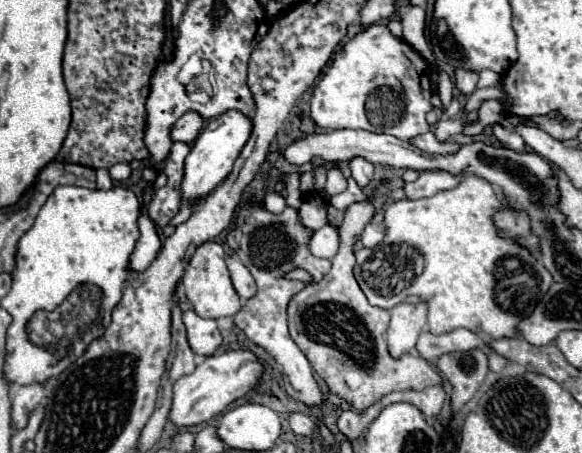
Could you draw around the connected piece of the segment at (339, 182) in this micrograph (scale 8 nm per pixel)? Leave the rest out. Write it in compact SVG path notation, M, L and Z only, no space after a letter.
M331 167L331 169L327 171L325 191L327 191L329 195L337 195L337 193L341 193L341 191L345 191L345 189L347 189L347 179L343 177L341 169L339 169L339 167Z

